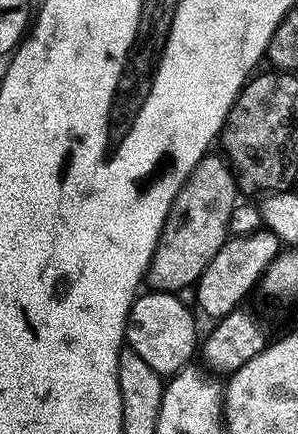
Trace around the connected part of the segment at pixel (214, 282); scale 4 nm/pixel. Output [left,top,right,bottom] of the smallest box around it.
[194,229,282,321]

